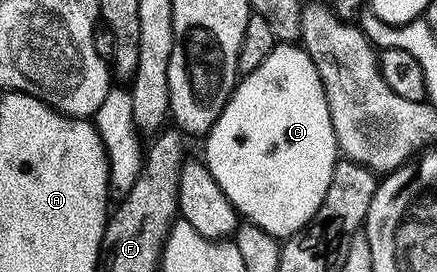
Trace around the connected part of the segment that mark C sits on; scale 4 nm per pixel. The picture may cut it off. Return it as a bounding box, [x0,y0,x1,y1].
[202,43,338,237]

